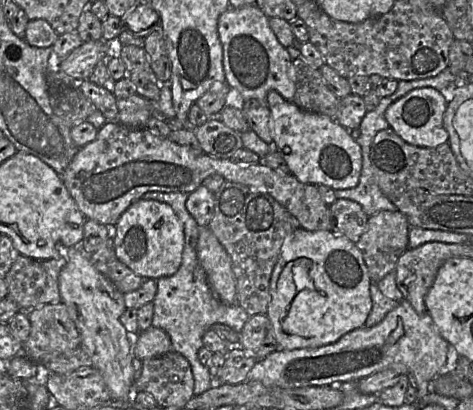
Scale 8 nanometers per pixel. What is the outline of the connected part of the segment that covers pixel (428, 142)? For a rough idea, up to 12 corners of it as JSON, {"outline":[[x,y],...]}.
{"outline":[[418,88],[392,103],[385,119],[405,142],[448,143],[448,102]]}

